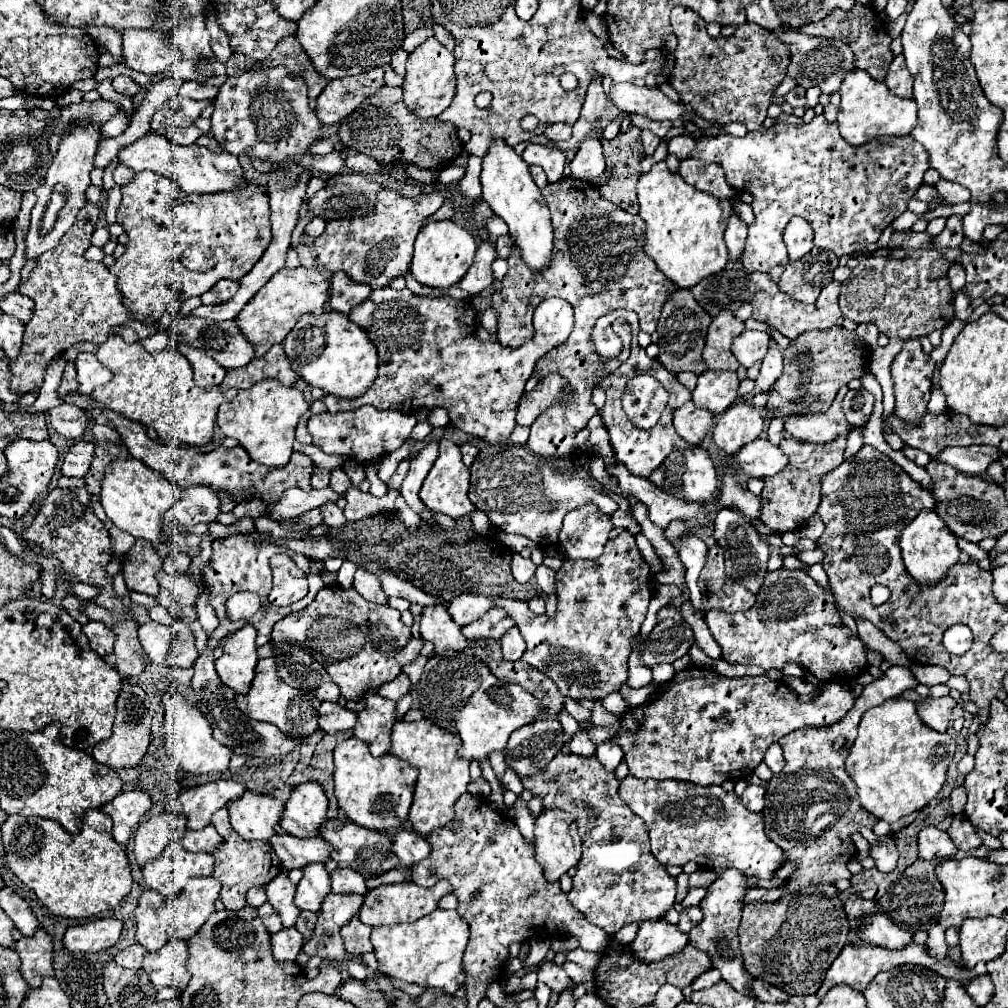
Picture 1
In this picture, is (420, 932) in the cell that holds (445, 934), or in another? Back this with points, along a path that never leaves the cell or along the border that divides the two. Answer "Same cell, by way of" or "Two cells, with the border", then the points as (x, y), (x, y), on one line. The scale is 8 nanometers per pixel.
Same cell, by way of (432, 937)

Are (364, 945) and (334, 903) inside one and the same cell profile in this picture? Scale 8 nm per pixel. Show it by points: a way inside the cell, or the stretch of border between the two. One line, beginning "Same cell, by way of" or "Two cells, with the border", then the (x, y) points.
Two cells, with the border (354, 957), (350, 952), (347, 952), (340, 935), (340, 929), (347, 925), (353, 916), (358, 915)

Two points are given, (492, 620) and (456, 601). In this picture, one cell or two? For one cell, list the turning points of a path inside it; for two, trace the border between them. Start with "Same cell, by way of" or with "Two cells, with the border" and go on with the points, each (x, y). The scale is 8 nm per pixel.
Two cells, with the border (461, 627), (478, 620), (494, 606)

